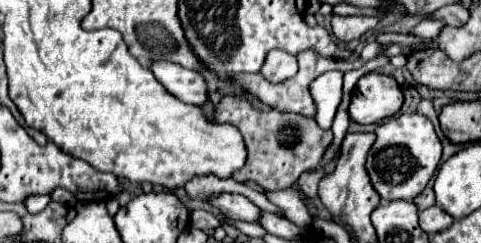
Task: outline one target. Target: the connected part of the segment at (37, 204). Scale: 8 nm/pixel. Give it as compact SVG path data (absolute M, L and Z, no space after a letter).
M29 196L23 204L25 204L25 208L27 208L29 214L39 214L49 202L51 202L49 196Z

